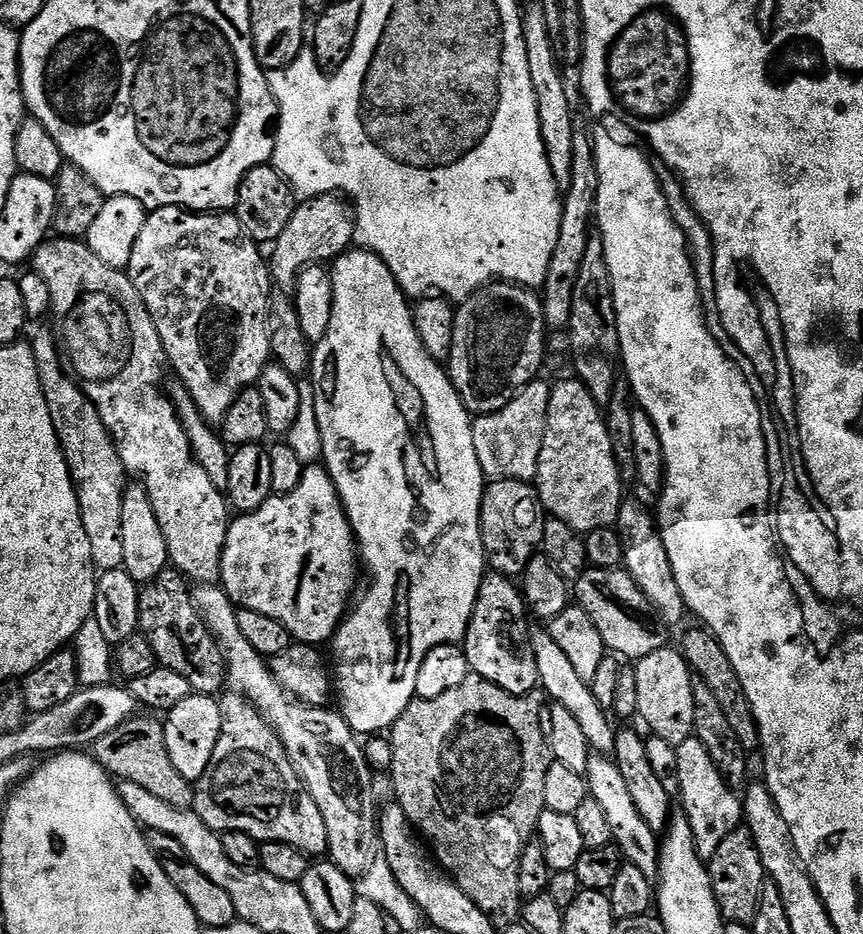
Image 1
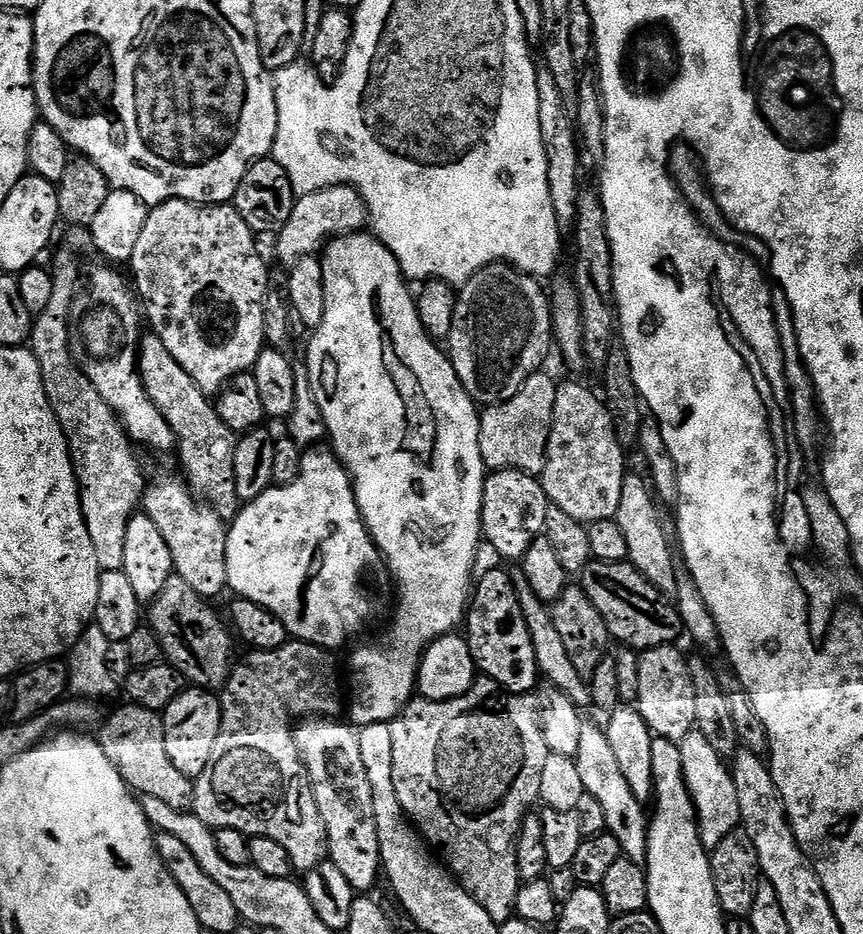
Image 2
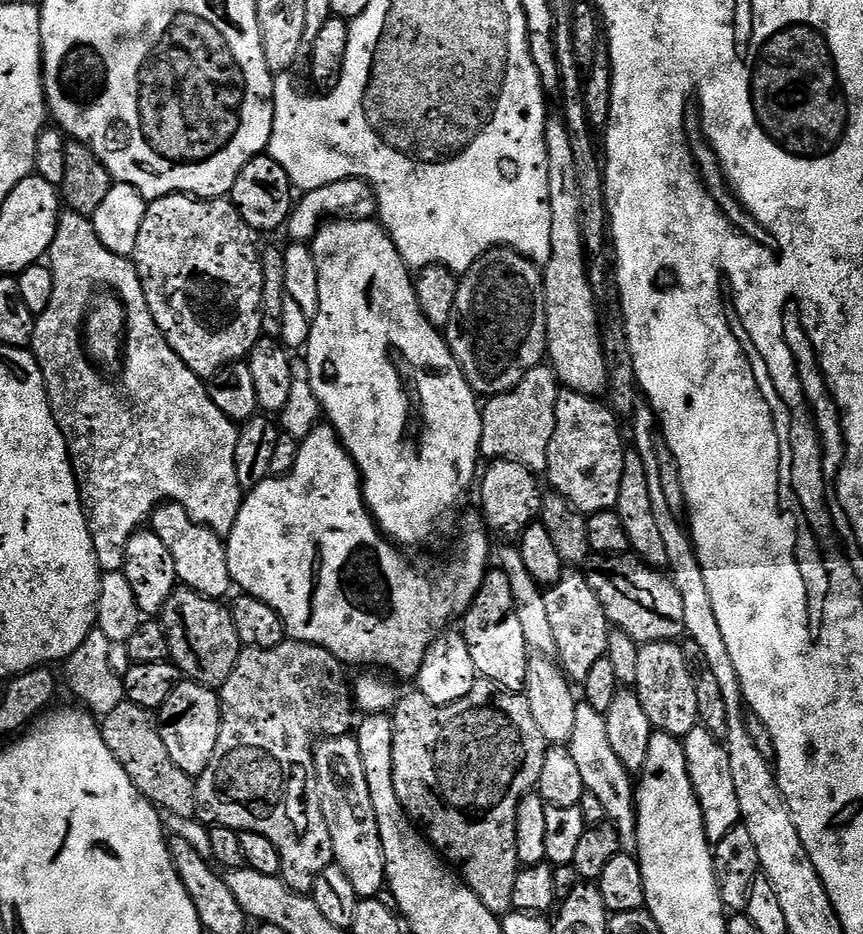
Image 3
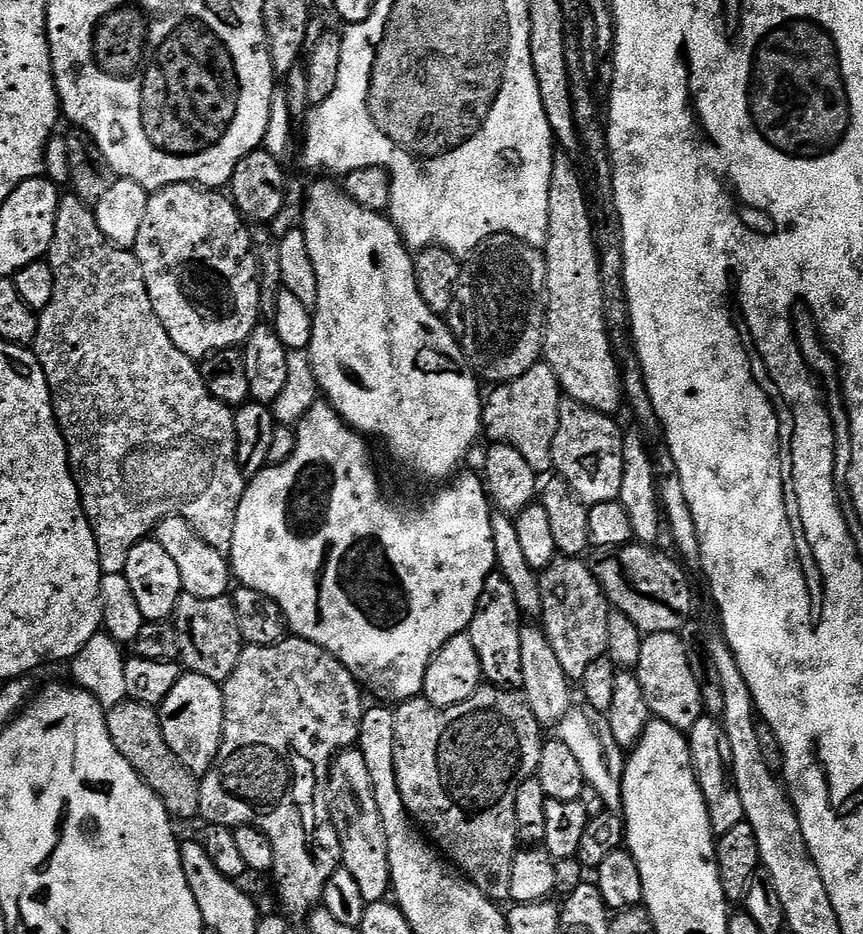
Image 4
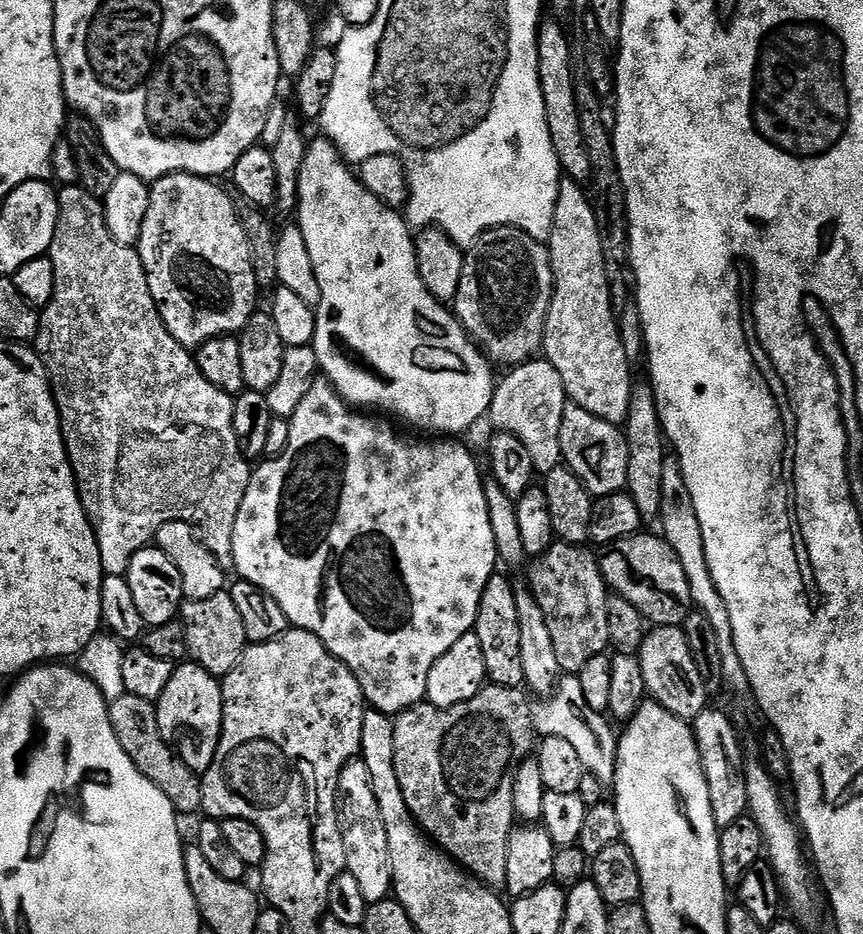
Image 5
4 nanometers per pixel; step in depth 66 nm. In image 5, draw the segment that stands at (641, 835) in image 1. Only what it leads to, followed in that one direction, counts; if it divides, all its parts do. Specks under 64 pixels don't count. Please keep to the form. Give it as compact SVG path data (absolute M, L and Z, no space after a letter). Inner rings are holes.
M565 675L556 685L556 691L535 705L534 723L541 737L553 736L573 744L576 753L582 757L585 772L594 774L594 778L598 778L605 786L615 781L617 733L612 733L613 725L603 715L591 712L586 706L586 698L582 698L579 675Z

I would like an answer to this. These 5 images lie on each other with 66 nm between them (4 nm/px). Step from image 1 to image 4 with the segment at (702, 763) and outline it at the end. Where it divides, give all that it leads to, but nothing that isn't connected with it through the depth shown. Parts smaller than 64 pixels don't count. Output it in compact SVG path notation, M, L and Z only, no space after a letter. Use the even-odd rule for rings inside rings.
M707 714L700 716L698 722L694 722L694 726L687 729L686 735L690 746L690 754L692 755L692 765L696 771L696 781L702 790L706 810L710 814L712 835L719 838L722 834L726 834L726 830L731 830L732 827L745 823L742 798L738 798L738 786L734 782L734 770L732 769L732 759L730 758L730 738L726 738L723 723Z

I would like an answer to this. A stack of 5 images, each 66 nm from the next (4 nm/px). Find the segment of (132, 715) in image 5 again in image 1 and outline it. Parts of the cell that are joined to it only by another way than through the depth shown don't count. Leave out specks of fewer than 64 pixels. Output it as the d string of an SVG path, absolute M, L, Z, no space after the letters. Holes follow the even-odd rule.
M137 714L131 720L122 722L118 730L110 730L106 738L94 745L94 759L117 781L134 782L170 806L191 809L196 803L193 781L182 778L182 774L174 770L170 750L166 750L163 723L151 715Z

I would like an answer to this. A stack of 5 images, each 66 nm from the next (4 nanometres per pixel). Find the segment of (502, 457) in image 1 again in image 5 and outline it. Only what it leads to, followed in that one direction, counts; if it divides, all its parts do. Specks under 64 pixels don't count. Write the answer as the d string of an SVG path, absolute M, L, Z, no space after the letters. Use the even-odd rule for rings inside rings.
M533 358L524 364L515 365L505 380L501 379L496 385L496 392L492 395L492 405L488 407L487 419L492 420L496 432L509 432L526 446L530 454L530 462L537 473L546 474L550 470L561 467L560 435L562 434L562 414L565 404L569 403L568 393L562 386L562 374L554 370L554 366L547 358Z

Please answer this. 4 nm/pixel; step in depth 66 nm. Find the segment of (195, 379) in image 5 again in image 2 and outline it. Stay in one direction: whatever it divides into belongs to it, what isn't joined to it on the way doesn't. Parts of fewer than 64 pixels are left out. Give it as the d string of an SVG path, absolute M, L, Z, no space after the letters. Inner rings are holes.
M69 227L67 231L64 248L68 252L60 252L56 256L56 268L52 272L54 294L46 310L35 317L30 350L42 370L42 382L48 401L62 426L68 452L72 455L72 465L80 487L82 514L86 530L90 530L90 542L94 542L98 566L101 572L118 572L122 569L126 526L141 507L146 479L144 480L144 472L136 461L137 449L133 441L128 439L128 433L120 423L119 416L104 401L102 394L94 390L92 383L84 377L70 355L72 299L82 280L82 272L80 276L80 268L76 265L76 256L82 255L87 248L91 249L93 243L88 228ZM148 334L140 341L138 371L144 381L148 397L156 403L160 413L176 435L176 448L180 452L180 468L189 489L203 503L211 506L220 519L231 522L236 519L242 502L234 486L234 450L237 437L218 418L215 403L196 385L194 378L174 362L170 350L156 337Z

